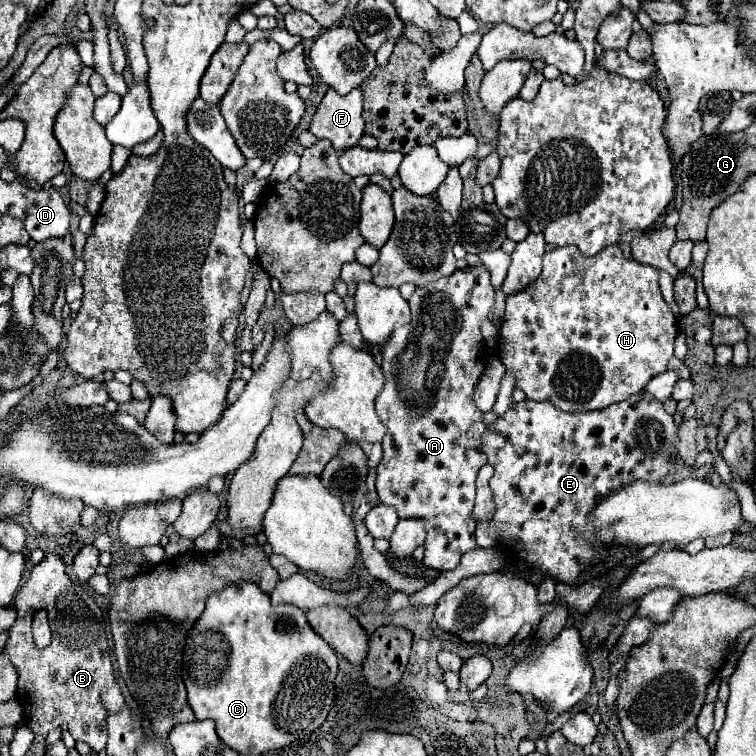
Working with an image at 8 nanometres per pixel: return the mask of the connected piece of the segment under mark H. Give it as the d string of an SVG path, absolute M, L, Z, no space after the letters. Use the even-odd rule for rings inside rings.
M618 244L604 248L602 252L598 252L598 256L582 256L578 252L578 248L574 248L574 246L562 246L562 248L554 248L552 252L546 252L544 254L544 268L542 268L542 274L538 276L538 280L534 284L530 284L530 288L506 298L506 310L504 310L504 318L502 318L502 326L500 326L498 346L500 346L500 360L516 376L516 388L520 388L526 394L526 398L540 400L540 402L550 400L556 408L560 408L564 412L602 410L614 402L626 400L626 396L630 396L630 394L642 392L644 386L656 374L660 374L668 368L668 360L674 356L674 338L678 334L676 318L660 294L658 276L660 276L660 270L656 270L654 266L640 264L632 258L626 258Z

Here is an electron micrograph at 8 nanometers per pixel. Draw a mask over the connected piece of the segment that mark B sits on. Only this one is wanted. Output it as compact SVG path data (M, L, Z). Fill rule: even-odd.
M46 554L46 558L32 568L30 578L14 598L14 608L18 618L14 628L10 628L4 654L18 670L16 698L24 708L26 724L36 736L46 736L48 732L62 728L78 742L88 744L90 738L96 738L96 744L88 746L94 752L100 752L106 748L108 740L108 710L102 704L102 692L114 684L102 608L96 604L86 584L68 576L66 564L58 554ZM36 610L48 612L52 642L46 648L36 648L32 632L28 630L28 618L32 618L32 612Z

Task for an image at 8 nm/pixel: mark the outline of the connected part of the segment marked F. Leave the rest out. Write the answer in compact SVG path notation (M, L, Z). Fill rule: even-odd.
M358 86L346 96L340 96L330 88L312 118L310 132L316 138L330 140L336 150L356 146L364 134L362 88Z

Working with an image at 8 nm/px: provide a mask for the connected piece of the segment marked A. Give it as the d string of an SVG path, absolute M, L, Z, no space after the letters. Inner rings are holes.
M478 262L475 265L468 266L465 269L457 269L452 276L448 278L440 278L432 284L426 284L422 288L416 288L416 292L410 296L408 304L410 304L410 310L412 310L412 318L408 324L404 326L396 326L390 340L386 342L384 350L382 350L382 370L384 370L384 388L382 392L378 394L376 398L376 412L378 416L382 418L382 422L386 424L388 432L386 436L382 438L382 450L384 450L384 456L376 468L376 490L378 490L378 498L382 504L388 504L388 506L394 506L396 512L398 512L398 518L424 518L428 520L428 536L426 536L426 554L424 554L424 564L428 568L434 568L434 570L454 570L462 558L464 552L476 548L476 540L474 540L474 528L476 528L476 522L472 518L472 508L474 508L474 492L476 492L476 474L478 470L486 464L486 454L480 450L480 444L482 444L482 432L486 428L486 424L482 422L482 412L474 406L472 402L472 392L474 392L474 386L476 382L480 380L482 372L484 372L484 340L482 340L482 334L480 334L481 324L484 320L491 320L489 315L495 305L495 289L490 281L490 272L482 262Z

